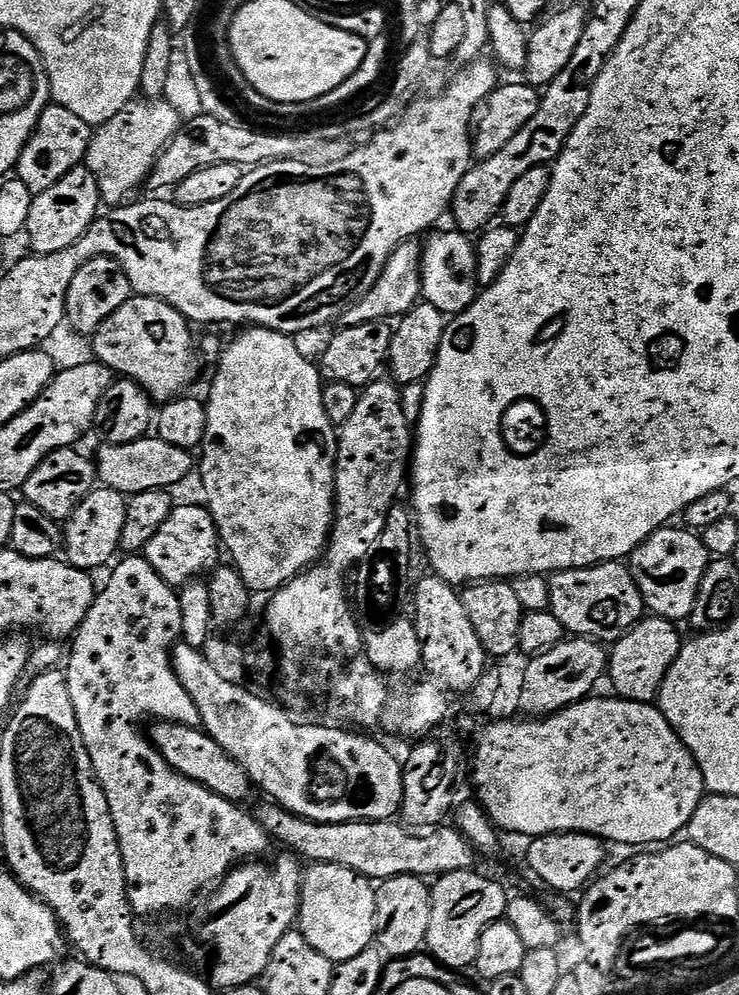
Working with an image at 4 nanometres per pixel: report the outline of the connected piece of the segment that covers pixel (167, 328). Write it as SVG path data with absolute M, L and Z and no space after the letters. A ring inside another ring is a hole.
M134 294L125 304L118 306L118 310L114 310L114 314L110 314L110 318L102 322L102 326L98 326L98 330L90 337L90 343L92 343L92 352L96 355L93 357L99 363L107 366L117 377L133 380L157 405L163 406L169 400L175 400L181 394L187 393L184 391L195 382L196 375L200 372L201 357L198 355L197 341L196 344L192 341L191 330L193 331L190 321L171 304L153 296Z

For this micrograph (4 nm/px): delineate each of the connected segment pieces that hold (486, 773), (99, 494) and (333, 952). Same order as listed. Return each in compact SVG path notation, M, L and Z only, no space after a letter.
M611 698L612 700L594 699L580 700L560 712L543 718L519 718L520 720L516 721L500 720L497 724L490 725L485 730L480 745L476 748L476 762L474 758L475 799L497 829L503 830L505 833L507 833L506 831L517 832L520 836L528 836L527 838L549 836L555 832L589 832L591 836L599 836L601 840L611 842L613 845L616 843L656 844L652 846L660 846L665 842L675 841L679 837L676 835L679 832L681 835L687 829L694 810L698 810L698 806L706 795L704 775L701 774L700 767L696 765L696 759L693 758L690 749L678 738L678 734L670 726L670 722L666 722L659 707L619 698Z
M103 486L92 489L72 515L68 517L62 528L62 556L74 568L93 570L103 564L113 563L112 555L120 552L122 528L126 526L128 500L118 490L110 490Z
M312 864L300 885L298 930L333 965L358 958L376 938L376 888L373 881L333 864Z

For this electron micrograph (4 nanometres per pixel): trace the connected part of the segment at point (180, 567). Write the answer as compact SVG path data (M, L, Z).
M184 504L181 508L180 505L173 507L170 518L166 518L166 522L162 522L158 529L158 534L150 538L142 556L165 582L179 590L203 577L200 576L203 572L211 573L221 563L220 554L222 555L222 543L212 513L204 506L199 508L196 504Z

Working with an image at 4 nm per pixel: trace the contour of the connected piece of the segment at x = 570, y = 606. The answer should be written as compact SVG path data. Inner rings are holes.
M624 562L557 572L549 579L548 585L551 614L562 624L564 632L573 637L611 646L646 615L644 598L632 576L632 569Z

